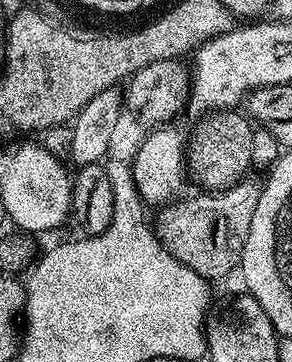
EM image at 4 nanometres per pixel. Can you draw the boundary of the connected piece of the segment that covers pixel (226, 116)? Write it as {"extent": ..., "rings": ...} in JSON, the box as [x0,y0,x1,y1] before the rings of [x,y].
{"extent":[185,109,253,192],"rings":[[[238,109],[221,110],[200,117],[195,131],[190,131],[185,147],[185,166],[207,192],[222,192],[244,181],[252,169],[253,122]]]}

